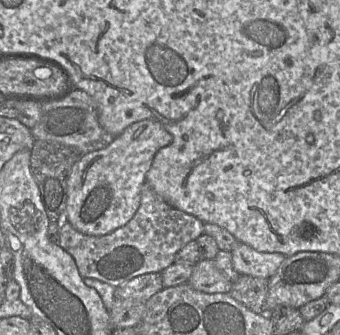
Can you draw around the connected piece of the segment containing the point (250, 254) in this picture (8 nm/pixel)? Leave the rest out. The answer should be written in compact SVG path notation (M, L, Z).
M241 242L230 252L233 267L240 275L266 279L276 273L286 258L278 252L259 252Z

